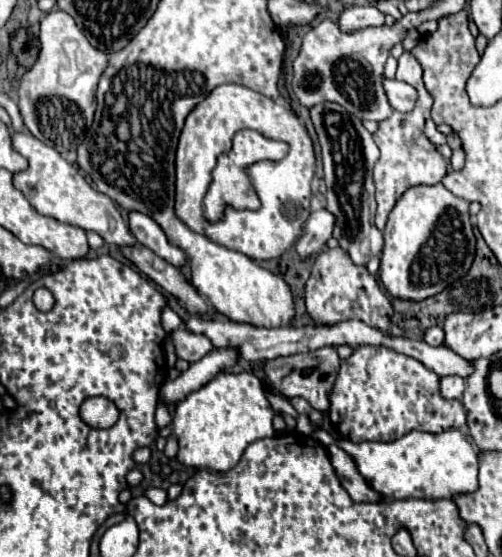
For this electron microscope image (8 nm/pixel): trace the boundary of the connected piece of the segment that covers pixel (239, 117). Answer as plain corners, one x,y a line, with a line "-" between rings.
234,83
218,85
204,101
200,101
200,105
196,105
196,109
192,109
192,113
186,117
186,123
184,123
180,141
178,141
178,149
176,149
176,203
174,203
174,209
176,209
176,217
182,223
186,223
192,231
206,233
206,219
202,217
202,201
204,201
206,189
212,181
210,175
212,175
212,169
214,169
214,163
216,163
218,155
230,149
232,137
240,129
256,129
264,137
282,139
290,145
290,151
288,151
286,159
282,159
278,163
258,161
258,163
252,163
246,169
246,173
250,177
250,183
256,189
258,199
262,203
260,209
256,209
256,211
248,211
248,209
236,211
234,207
226,207
224,217
220,221
216,221
216,225
234,225
234,241
218,241
220,245
232,247
238,253
244,253
252,259
266,261
266,259
280,257
286,249
290,249
294,245
294,241
302,233
302,225
310,215
310,197
312,197
312,177
314,177
314,171
316,171
316,155
314,155
312,139
310,139
306,127
300,123
300,119
290,109
274,103
272,99
264,97
262,93
256,93
256,91
252,91
244,85
234,85

